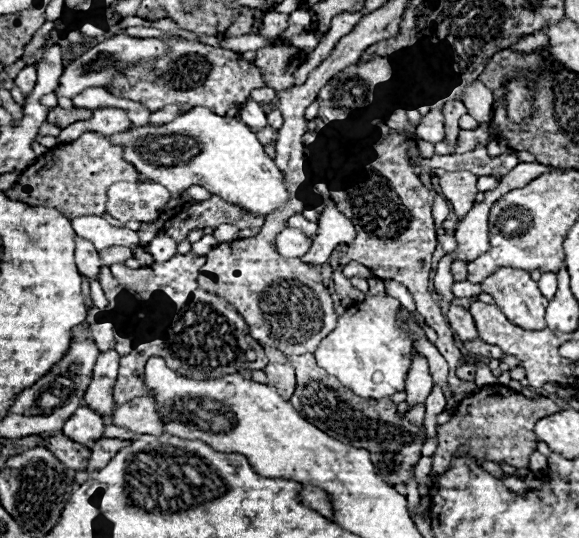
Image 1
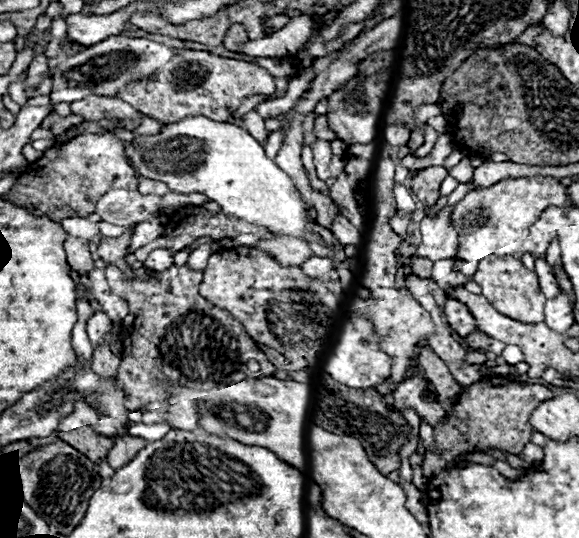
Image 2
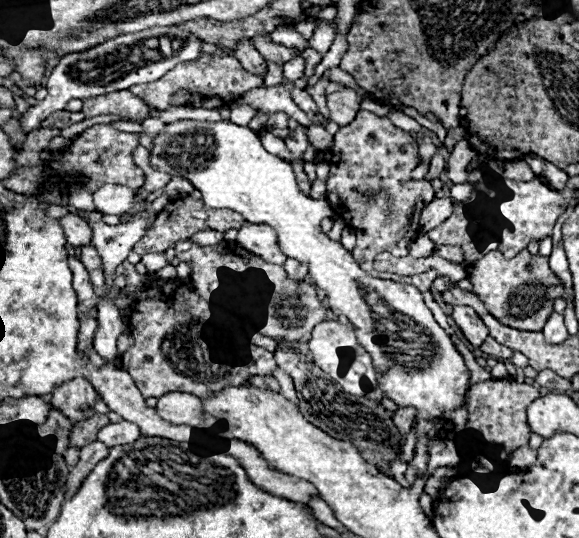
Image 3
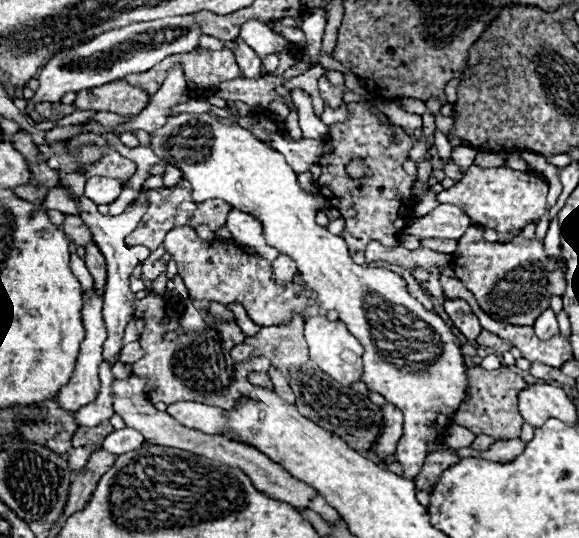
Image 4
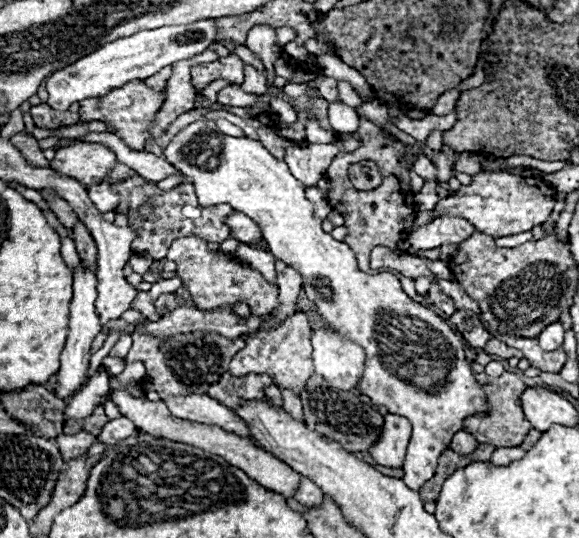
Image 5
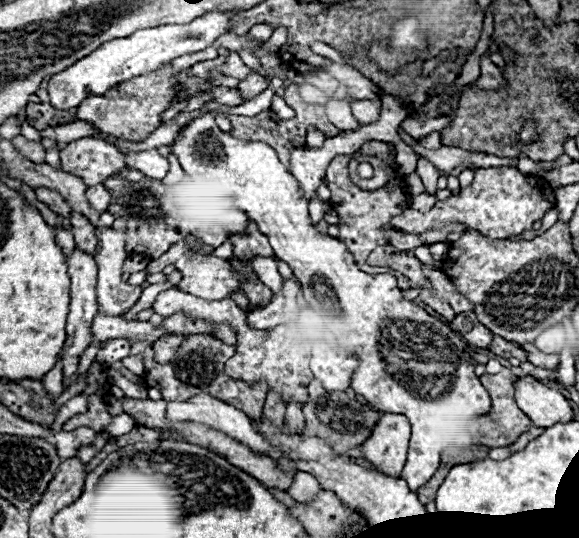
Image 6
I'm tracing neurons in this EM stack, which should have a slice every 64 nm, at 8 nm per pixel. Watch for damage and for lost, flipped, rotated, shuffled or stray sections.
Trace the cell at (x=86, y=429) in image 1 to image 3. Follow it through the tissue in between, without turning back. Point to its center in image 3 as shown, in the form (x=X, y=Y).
(x=70, y=398)

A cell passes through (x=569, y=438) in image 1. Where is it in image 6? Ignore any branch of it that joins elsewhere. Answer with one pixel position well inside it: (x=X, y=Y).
(x=543, y=406)

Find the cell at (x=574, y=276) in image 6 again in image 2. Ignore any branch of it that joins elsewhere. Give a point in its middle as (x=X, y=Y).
(x=513, y=290)

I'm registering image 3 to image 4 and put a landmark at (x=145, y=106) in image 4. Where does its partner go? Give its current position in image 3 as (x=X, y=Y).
(x=152, y=114)

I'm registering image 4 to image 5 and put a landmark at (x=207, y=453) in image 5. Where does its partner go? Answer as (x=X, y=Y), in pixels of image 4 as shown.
(x=214, y=461)

